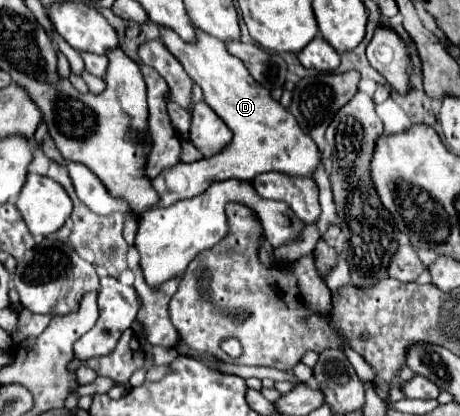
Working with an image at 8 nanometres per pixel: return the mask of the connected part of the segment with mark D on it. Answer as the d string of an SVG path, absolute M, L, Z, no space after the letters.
M162 29L162 41L168 51L184 65L186 73L198 83L204 91L204 101L216 111L216 115L234 131L234 139L214 157L206 157L194 163L178 163L170 169L164 169L154 181L154 189L160 195L158 207L170 207L176 201L196 197L204 193L204 189L214 181L226 179L242 179L252 181L260 173L278 171L286 175L312 177L316 167L322 163L322 155L318 145L306 135L296 117L288 113L288 109L280 107L270 95L268 89L258 85L242 61L230 53L226 53L226 45L208 33L198 29L196 45L184 43L172 29Z

